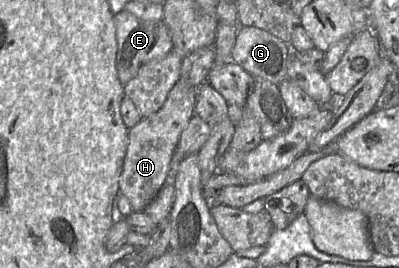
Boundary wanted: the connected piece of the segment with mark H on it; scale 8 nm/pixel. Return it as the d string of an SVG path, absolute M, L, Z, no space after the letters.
M180 77L169 92L163 106L156 113L142 118L134 127L128 129L128 143L119 180L119 194L129 199L133 212L143 211L169 180L171 160L179 137L194 115L195 98L196 89Z

